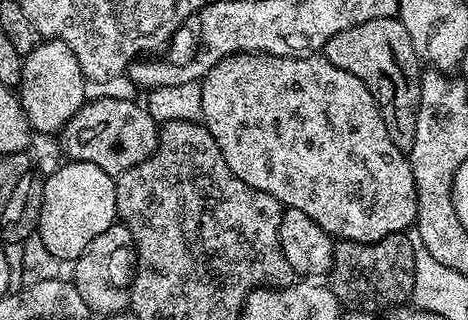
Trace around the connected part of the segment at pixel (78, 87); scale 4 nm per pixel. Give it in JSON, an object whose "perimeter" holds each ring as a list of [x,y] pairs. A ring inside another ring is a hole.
{"perimeter":[[[45,39],[29,55],[24,56],[21,64],[21,81],[19,94],[23,113],[27,113],[27,121],[38,136],[56,136],[75,117],[75,113],[86,103],[85,75],[79,69],[79,61],[75,61],[75,53],[67,49],[67,45],[58,39]]]}

